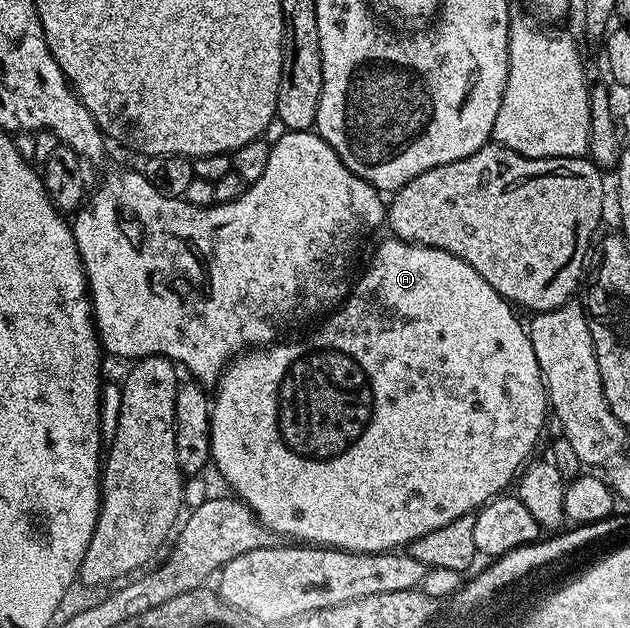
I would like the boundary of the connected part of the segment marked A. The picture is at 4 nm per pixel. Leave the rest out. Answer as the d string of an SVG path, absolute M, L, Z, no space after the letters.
M388 236L388 239L373 252L372 259L369 260L368 267L364 270L364 275L357 282L355 279L354 285L349 289L348 296L344 299L342 305L333 310L327 320L321 321L319 323L321 326L309 338L304 338L301 342L277 341L267 348L253 349L251 351L252 358L237 357L220 375L218 385L214 390L216 398L214 394L211 399L211 465L214 468L216 466L217 472L224 477L225 484L232 489L229 491L253 510L262 525L272 529L273 532L285 539L295 540L300 544L315 544L338 550L353 550L363 554L380 554L383 550L396 552L401 548L407 548L412 541L418 540L419 537L426 536L427 533L434 532L435 529L442 528L443 525L458 520L460 516L479 511L485 502L491 502L501 492L507 491L513 479L521 473L525 463L533 457L532 449L535 448L536 441L539 440L540 433L544 430L544 417L549 417L550 407L548 405L548 392L544 388L544 377L540 375L538 360L534 356L532 342L528 339L528 331L525 323L523 321L520 323L516 319L515 312L517 313L513 303L502 297L490 284L486 284L486 280L482 280L482 276L478 272L474 272L474 268L470 268L470 264L466 264L466 260L462 260L445 250L430 248L429 246L415 246L412 242L404 242L401 238Z

